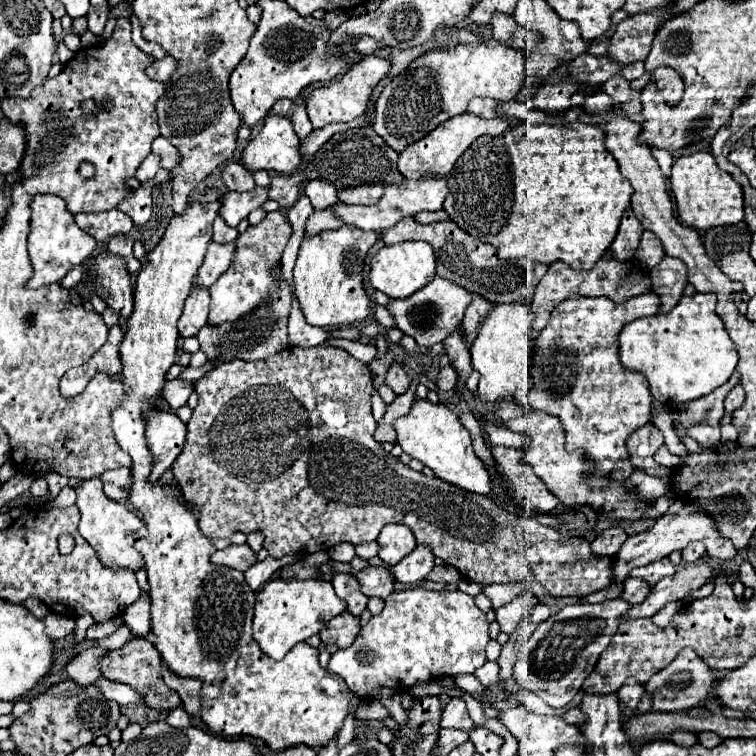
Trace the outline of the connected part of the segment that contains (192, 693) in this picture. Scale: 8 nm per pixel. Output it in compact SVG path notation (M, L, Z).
M168 665L162 667L162 675L164 675L166 685L180 695L182 707L190 715L200 715L200 687L202 687L202 681L192 679L192 677L180 677Z

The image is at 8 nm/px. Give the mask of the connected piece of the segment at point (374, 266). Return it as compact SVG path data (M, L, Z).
M404 241L396 245L382 247L370 261L370 283L374 289L380 289L388 297L404 299L410 297L414 291L424 287L436 275L436 257L432 247L426 241Z

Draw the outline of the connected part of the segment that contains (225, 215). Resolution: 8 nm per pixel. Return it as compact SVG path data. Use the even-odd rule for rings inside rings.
M254 187L248 193L236 193L228 191L222 197L220 205L220 217L230 225L236 227L242 219L250 215L250 211L258 209L268 199L268 187Z

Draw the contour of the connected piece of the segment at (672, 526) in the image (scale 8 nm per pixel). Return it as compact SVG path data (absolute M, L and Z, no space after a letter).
M686 501L678 513L674 513L674 515L666 513L666 515L658 517L648 531L628 537L616 555L614 583L622 583L630 575L630 569L658 561L676 549L682 551L690 541L696 541L696 539L706 545L708 555L712 559L722 559L722 561L732 559L736 555L736 547L732 545L732 541L728 541L726 537L720 537L720 533L716 533L716 525L712 525L712 517L708 517L708 513L698 513L698 511L700 511L700 505L692 505L690 501Z

